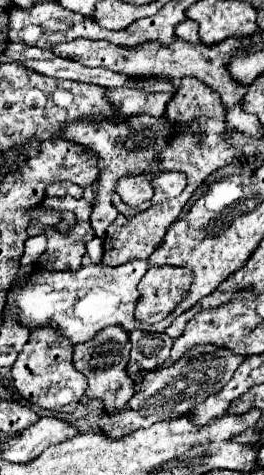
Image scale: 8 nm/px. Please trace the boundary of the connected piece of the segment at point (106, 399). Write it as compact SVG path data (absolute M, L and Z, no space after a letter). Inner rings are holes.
M105 327L101 335L95 335L93 339L89 339L89 343L75 345L75 351L73 351L75 369L89 379L89 387L85 395L93 399L101 399L105 405L105 413L109 415L123 411L135 393L135 383L125 369L129 359L129 349L131 347L129 347L127 333L121 331L121 327Z

